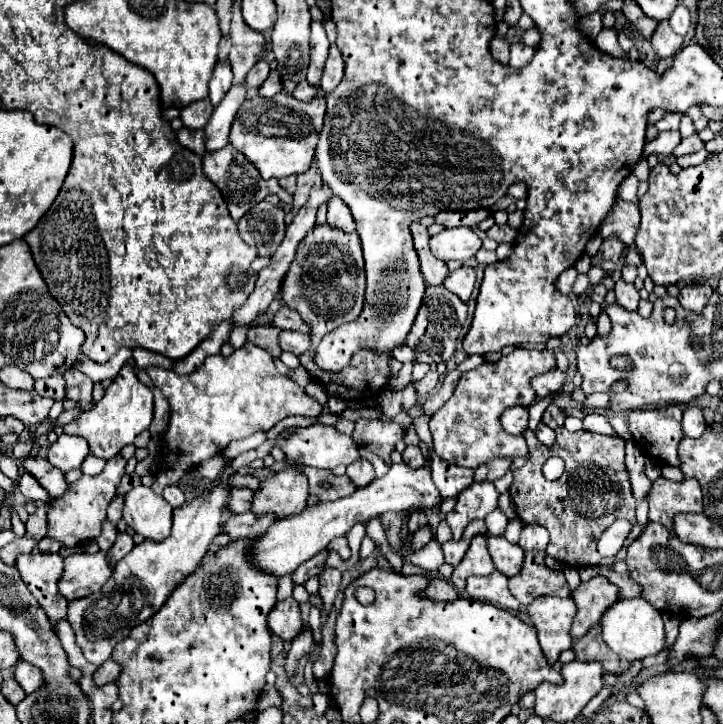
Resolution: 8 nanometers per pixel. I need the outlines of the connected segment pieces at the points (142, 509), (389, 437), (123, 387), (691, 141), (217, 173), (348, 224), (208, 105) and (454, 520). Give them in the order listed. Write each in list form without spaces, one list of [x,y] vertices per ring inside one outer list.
[[[136,486],[124,496],[124,522],[144,538],[162,540],[172,526],[172,508],[148,486]]]
[[[358,420],[356,430],[352,434],[354,442],[374,454],[378,454],[386,464],[390,464],[390,452],[396,442],[402,440],[404,430],[394,422],[380,420]]]
[[[124,366],[114,382],[106,388],[100,402],[96,402],[90,410],[82,412],[78,418],[74,418],[70,424],[64,426],[66,434],[82,436],[90,444],[90,452],[94,456],[100,456],[104,460],[114,458],[126,444],[132,444],[134,438],[144,432],[152,422],[152,390],[144,386],[138,378],[132,366]]]
[[[698,134],[690,136],[690,138],[684,138],[676,148],[674,148],[674,156],[684,156],[684,154],[692,154],[692,152],[698,152],[704,148],[704,142],[700,140]]]
[[[230,142],[220,148],[220,150],[214,150],[214,152],[206,152],[204,154],[204,174],[220,188],[220,192],[224,194],[226,198],[226,204],[228,204],[228,210],[230,210],[230,216],[238,222],[254,204],[258,204],[260,200],[264,200],[268,194],[278,194],[280,190],[280,184],[276,178],[270,178],[270,180],[264,180],[258,172],[258,168],[248,162],[246,156],[242,156],[242,152],[238,148],[234,148]]]
[[[334,196],[328,202],[328,224],[344,230],[344,232],[354,232],[356,224],[352,220],[352,212],[350,208],[344,204],[344,200],[340,200],[338,196]]]
[[[208,98],[196,100],[194,104],[188,104],[188,108],[182,108],[180,118],[182,118],[186,128],[200,130],[200,128],[204,128],[208,124],[208,120],[212,116],[212,110],[214,110],[214,106],[212,106],[212,102]]]
[[[474,482],[460,496],[456,506],[446,514],[454,540],[460,540],[464,528],[472,520],[484,520],[498,506],[498,492],[492,482]]]

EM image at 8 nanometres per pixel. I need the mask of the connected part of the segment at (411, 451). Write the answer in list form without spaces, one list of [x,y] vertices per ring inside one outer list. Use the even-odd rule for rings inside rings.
[[[406,446],[406,450],[402,452],[402,458],[410,468],[420,468],[424,464],[424,454],[418,446]]]

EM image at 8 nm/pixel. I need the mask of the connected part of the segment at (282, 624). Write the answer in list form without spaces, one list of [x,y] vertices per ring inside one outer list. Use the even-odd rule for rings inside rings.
[[[294,598],[276,602],[274,610],[268,616],[268,628],[282,640],[292,640],[302,630],[300,608]]]

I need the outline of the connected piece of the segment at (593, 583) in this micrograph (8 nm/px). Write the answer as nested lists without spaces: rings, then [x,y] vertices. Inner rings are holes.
[[[594,576],[592,580],[582,582],[576,590],[572,590],[572,598],[578,612],[574,616],[570,636],[572,640],[578,640],[578,636],[584,636],[590,626],[598,624],[602,612],[614,604],[618,598],[618,588],[604,576]]]

